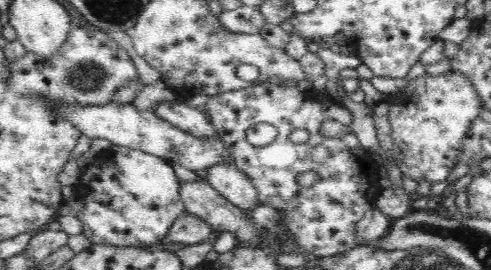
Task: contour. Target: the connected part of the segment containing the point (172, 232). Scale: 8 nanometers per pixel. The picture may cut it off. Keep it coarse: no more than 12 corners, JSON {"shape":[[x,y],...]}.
{"shape":[[186,211],[162,242],[197,245],[209,239],[206,221]]}

